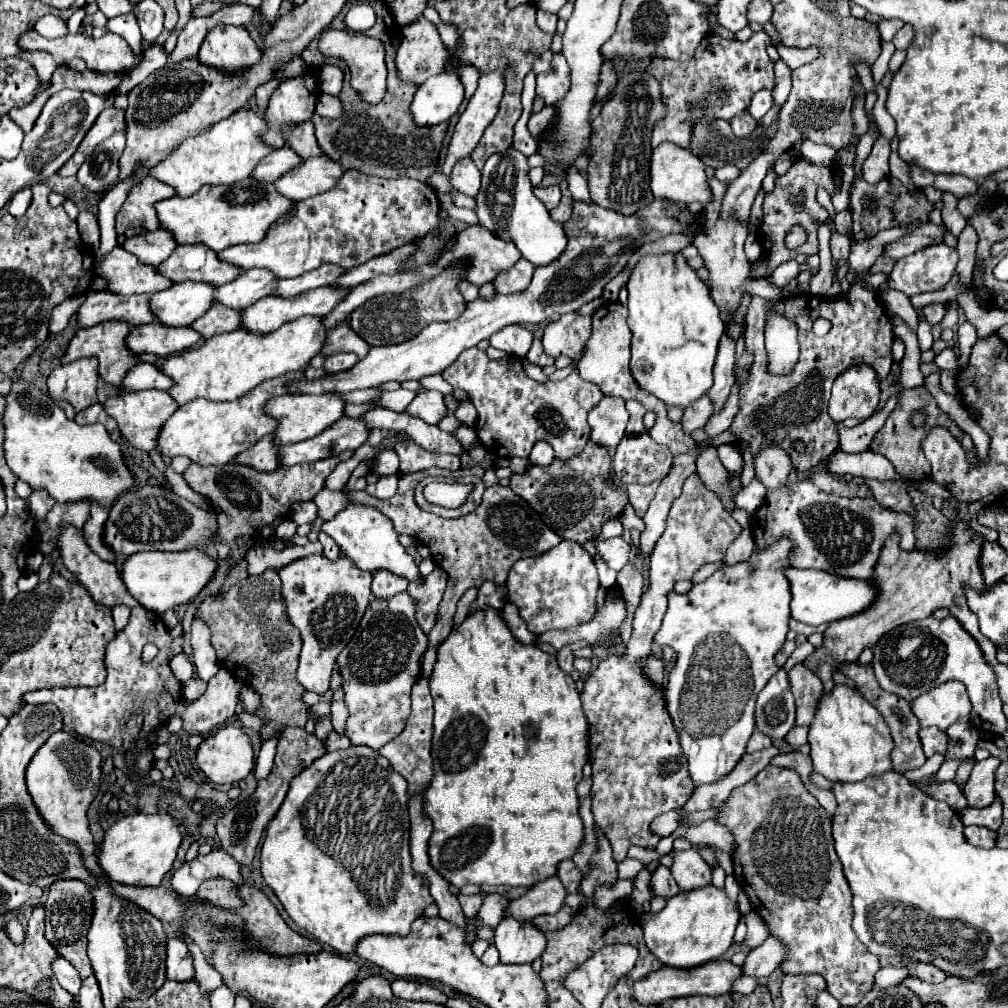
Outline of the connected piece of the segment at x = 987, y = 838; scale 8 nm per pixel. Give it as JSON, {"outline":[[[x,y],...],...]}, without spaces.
{"outline":[[[971,825],[965,827],[965,837],[969,839],[971,845],[975,847],[983,847],[983,849],[991,849],[997,843],[997,831],[991,831],[989,827],[979,827],[979,825]]]}

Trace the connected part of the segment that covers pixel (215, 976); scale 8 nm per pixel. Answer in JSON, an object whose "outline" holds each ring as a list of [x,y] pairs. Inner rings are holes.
{"outline":[[[185,937],[185,941],[189,943],[189,949],[191,949],[193,959],[195,959],[195,977],[201,983],[201,991],[209,991],[211,993],[217,987],[221,987],[223,985],[223,977],[213,967],[209,967],[209,963],[205,961],[201,949],[189,937]]]}

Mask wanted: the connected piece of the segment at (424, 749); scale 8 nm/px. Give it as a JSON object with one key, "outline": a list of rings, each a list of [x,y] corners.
{"outline":[[[419,679],[413,685],[411,691],[413,707],[411,715],[407,719],[407,727],[403,729],[401,735],[397,735],[391,743],[379,749],[379,755],[387,757],[395,771],[399,771],[407,783],[409,783],[409,797],[423,795],[423,791],[429,787],[431,777],[433,777],[433,765],[431,765],[431,735],[433,735],[433,699],[429,695],[429,683],[427,679]]]}

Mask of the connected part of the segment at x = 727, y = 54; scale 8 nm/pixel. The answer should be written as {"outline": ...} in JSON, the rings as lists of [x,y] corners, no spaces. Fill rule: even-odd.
{"outline":[[[765,31],[753,33],[749,41],[727,41],[715,33],[705,35],[705,39],[699,43],[695,55],[689,61],[673,61],[655,57],[651,59],[647,71],[655,75],[661,83],[663,99],[667,101],[667,119],[663,123],[655,125],[651,143],[653,147],[671,141],[679,147],[689,149],[691,145],[691,133],[695,129],[695,121],[691,117],[691,109],[701,105],[703,119],[715,121],[725,119],[731,123],[733,117],[743,113],[751,97],[765,87],[775,87],[775,75],[773,75],[773,61],[765,53],[765,45],[773,43]]]}

